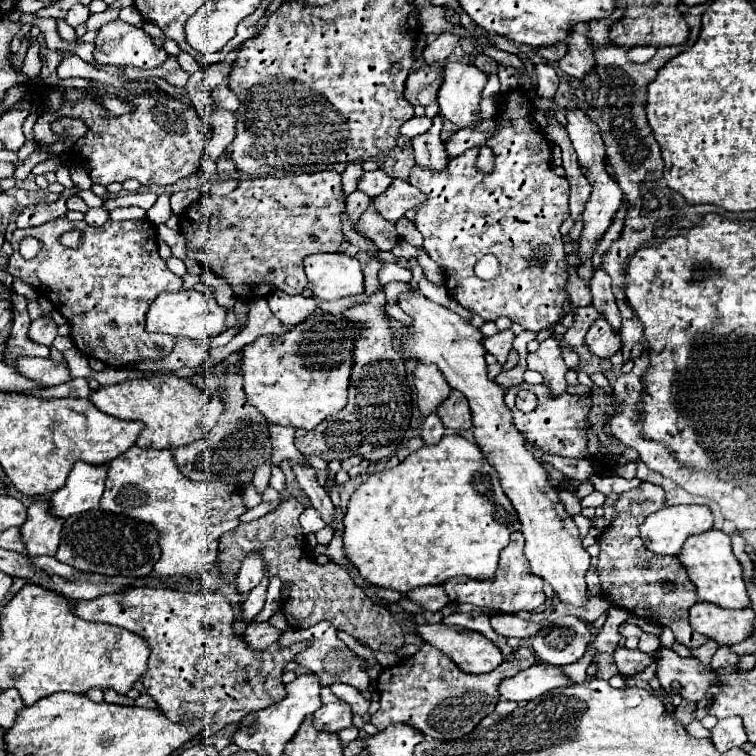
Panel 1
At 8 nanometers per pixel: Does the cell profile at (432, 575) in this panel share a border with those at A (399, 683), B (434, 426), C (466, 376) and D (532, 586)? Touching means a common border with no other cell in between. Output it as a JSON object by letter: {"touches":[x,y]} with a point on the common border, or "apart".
{"A":"apart","B":{"touches":[437,442]},"C":{"touches":[500,483]},"D":{"touches":[474,578]}}

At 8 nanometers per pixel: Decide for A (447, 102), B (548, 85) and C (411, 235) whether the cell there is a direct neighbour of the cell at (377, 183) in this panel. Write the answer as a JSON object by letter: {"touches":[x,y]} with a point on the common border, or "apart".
{"A":"apart","B":"apart","C":"apart"}

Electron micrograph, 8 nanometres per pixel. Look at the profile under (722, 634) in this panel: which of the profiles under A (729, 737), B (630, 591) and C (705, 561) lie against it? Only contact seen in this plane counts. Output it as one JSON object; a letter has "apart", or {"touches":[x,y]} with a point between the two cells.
{"A":"apart","B":{"touches":[690,623]},"C":{"touches":[723,606]}}

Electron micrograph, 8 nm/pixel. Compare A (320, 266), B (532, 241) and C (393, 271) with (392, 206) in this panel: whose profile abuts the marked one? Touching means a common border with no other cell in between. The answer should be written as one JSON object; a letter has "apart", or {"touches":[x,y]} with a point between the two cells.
{"A":"apart","B":{"touches":[418,190]},"C":"apart"}

